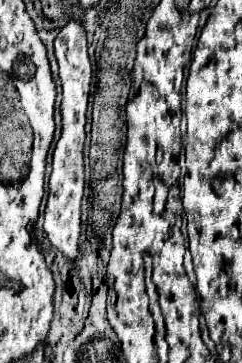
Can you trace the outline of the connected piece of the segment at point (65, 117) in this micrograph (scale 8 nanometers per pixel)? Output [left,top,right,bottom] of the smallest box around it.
[44,21,92,259]

